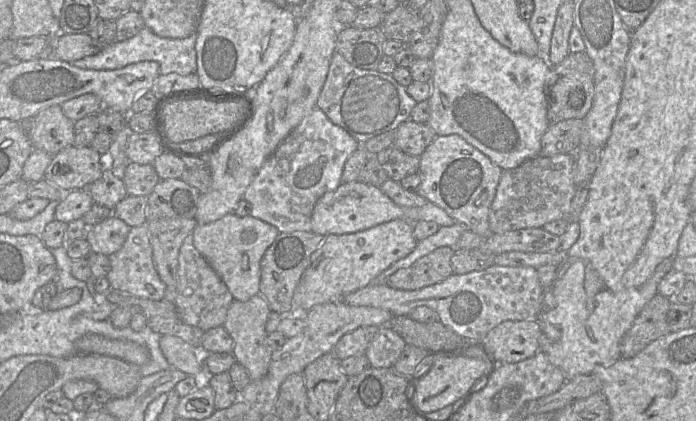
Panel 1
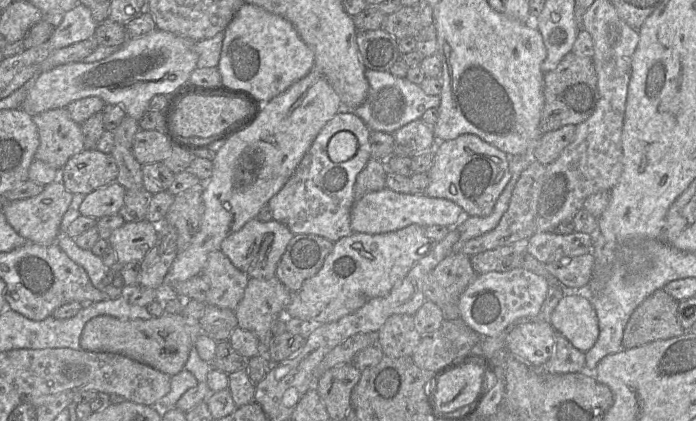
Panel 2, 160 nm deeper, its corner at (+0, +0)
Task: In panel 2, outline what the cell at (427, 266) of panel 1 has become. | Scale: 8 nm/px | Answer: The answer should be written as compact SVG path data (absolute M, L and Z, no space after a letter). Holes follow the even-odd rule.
M456 251L445 257L424 279L424 295L426 300L430 300L440 307L444 320L460 318L459 297L479 275L473 269L470 257L461 251Z

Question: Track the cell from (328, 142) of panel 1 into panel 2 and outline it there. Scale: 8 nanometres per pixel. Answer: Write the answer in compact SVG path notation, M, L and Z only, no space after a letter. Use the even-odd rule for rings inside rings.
M342 103L341 111L326 123L291 177L282 189L268 201L267 206L272 213L272 218L284 224L294 235L314 234L333 243L342 237L351 235L353 233L350 225L351 209L355 202L356 178L372 158L370 133L370 129L354 113L354 110L347 108Z

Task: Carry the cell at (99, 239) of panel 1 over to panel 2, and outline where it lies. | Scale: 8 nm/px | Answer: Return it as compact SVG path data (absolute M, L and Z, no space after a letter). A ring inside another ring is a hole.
M148 221L125 222L114 230L108 238L108 242L114 249L118 263L140 263L146 254L157 244L159 240L159 227Z

